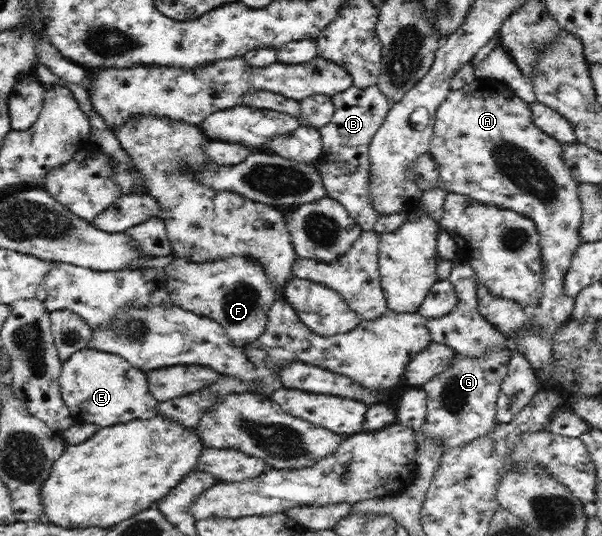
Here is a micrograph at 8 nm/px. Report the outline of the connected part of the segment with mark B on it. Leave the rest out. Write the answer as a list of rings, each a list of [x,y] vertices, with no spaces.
[[[378,84],[366,87],[353,85],[349,91],[332,94],[331,100],[333,114],[331,120],[319,128],[322,147],[315,163],[323,173],[328,196],[344,205],[363,231],[370,231],[380,213],[376,210],[370,193],[369,145],[393,102]]]

